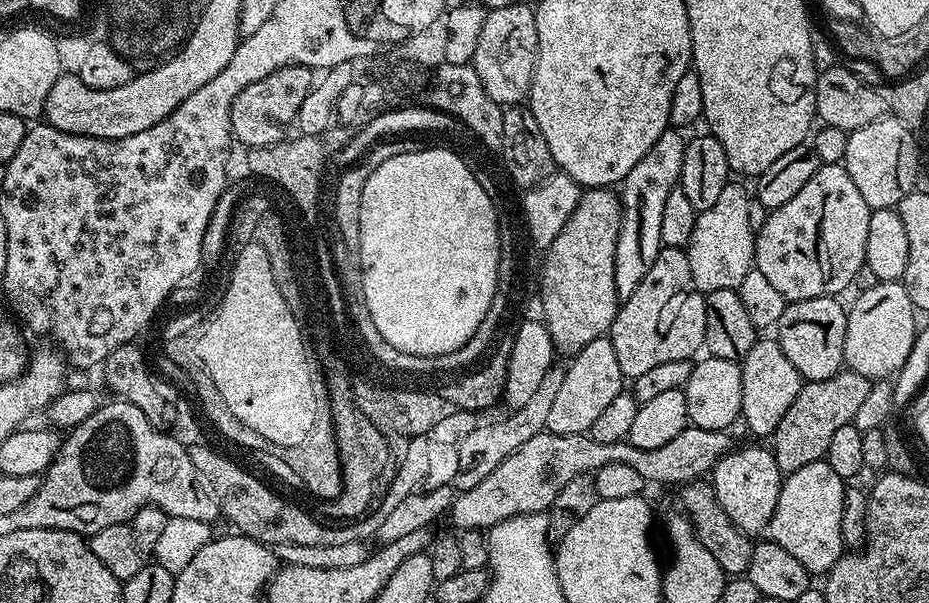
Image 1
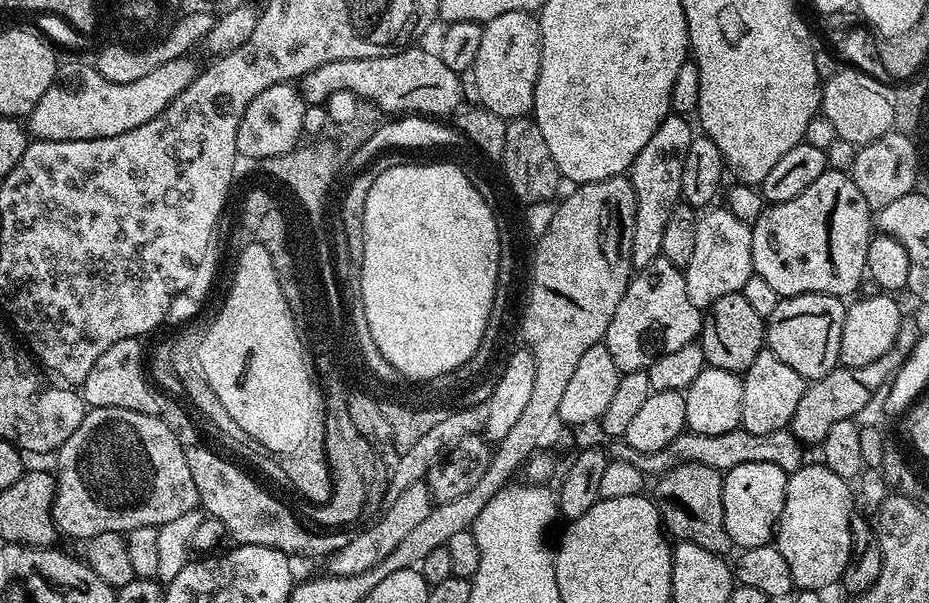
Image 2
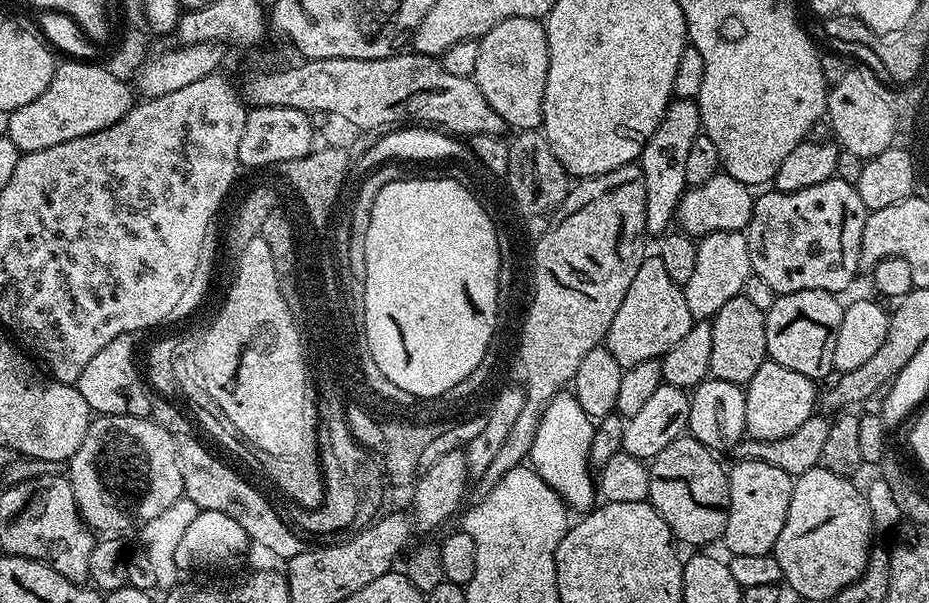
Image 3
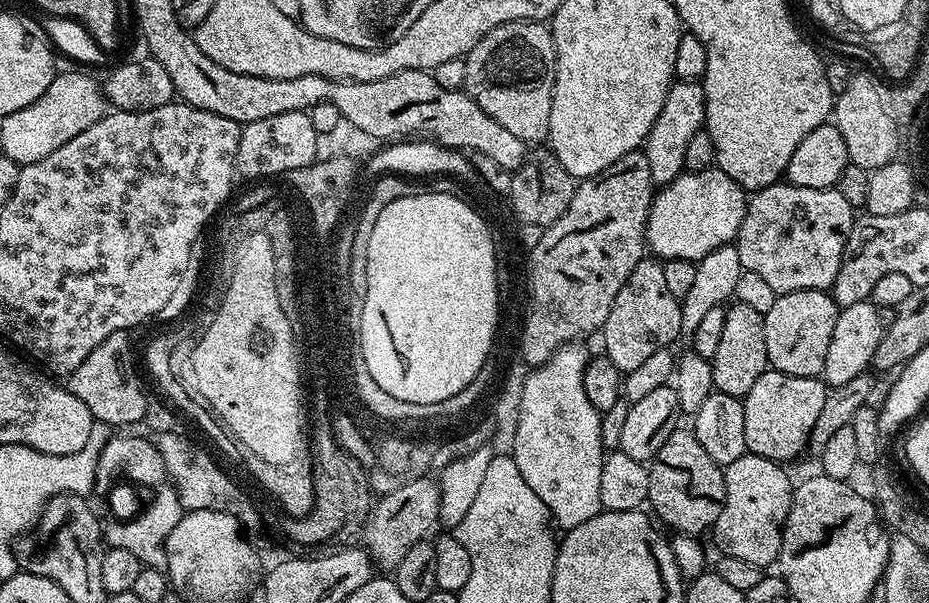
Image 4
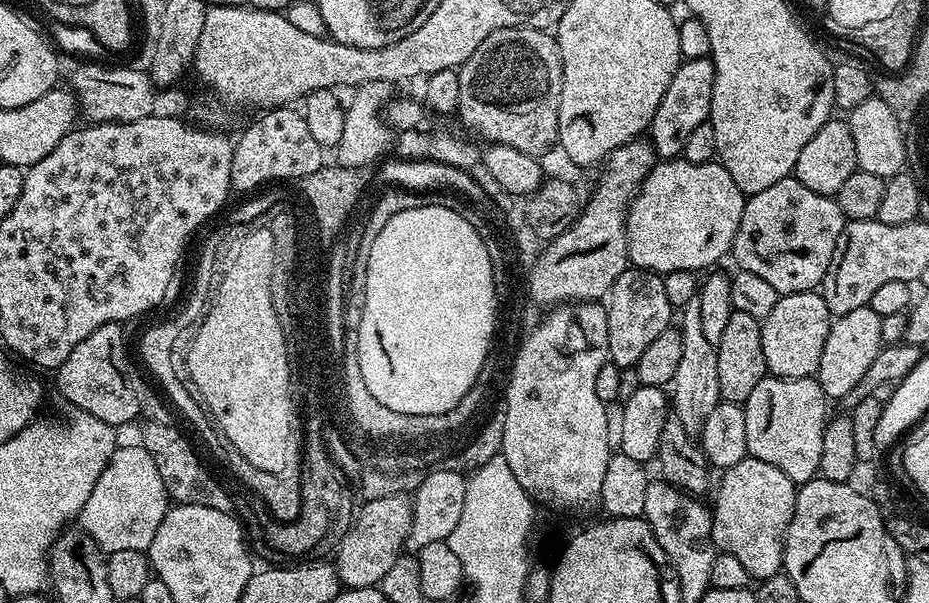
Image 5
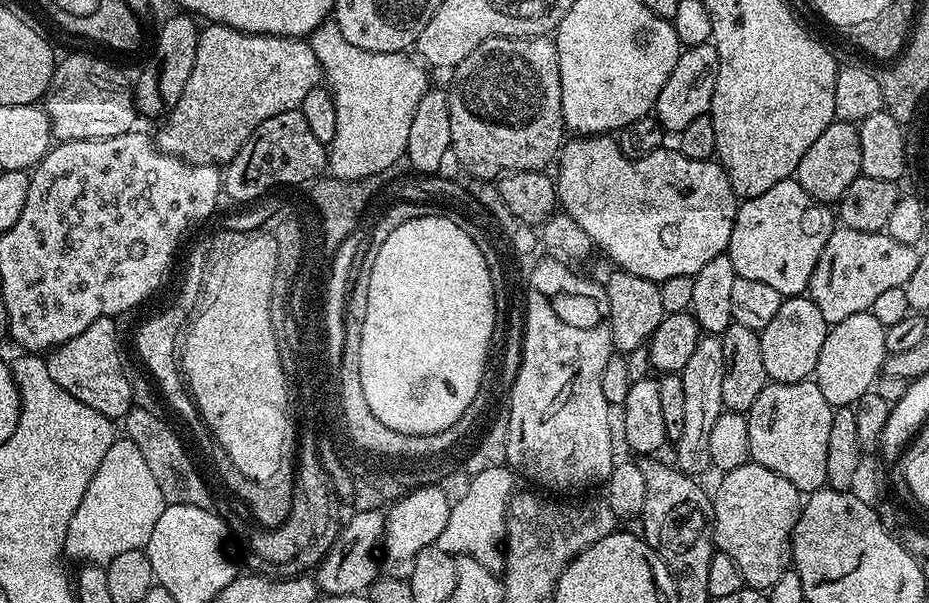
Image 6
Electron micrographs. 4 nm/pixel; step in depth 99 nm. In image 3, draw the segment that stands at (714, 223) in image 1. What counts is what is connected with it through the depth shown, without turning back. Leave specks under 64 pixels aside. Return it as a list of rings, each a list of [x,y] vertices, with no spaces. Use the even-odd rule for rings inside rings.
[[[711,232],[697,243],[696,249],[698,259],[694,265],[694,275],[682,287],[693,321],[711,321],[716,312],[730,302],[730,298],[743,293],[744,284],[753,276],[750,246],[744,232]]]

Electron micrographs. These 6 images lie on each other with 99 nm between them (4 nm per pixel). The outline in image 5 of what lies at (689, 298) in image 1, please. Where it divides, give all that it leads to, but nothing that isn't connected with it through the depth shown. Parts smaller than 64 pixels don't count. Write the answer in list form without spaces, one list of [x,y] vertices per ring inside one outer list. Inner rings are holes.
[[[629,266],[610,286],[606,297],[606,342],[608,358],[620,369],[635,368],[638,358],[650,347],[650,342],[662,334],[672,323],[674,309],[666,298],[666,286],[659,272],[647,272],[644,268]]]

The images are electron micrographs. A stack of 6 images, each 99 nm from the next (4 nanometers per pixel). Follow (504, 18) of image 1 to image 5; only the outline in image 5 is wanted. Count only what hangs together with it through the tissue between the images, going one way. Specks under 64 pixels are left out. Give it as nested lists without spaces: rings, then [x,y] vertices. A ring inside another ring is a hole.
[[[542,28],[498,30],[470,54],[458,71],[458,117],[473,132],[473,137],[481,136],[476,138],[489,145],[514,147],[537,158],[554,148],[558,141],[558,106],[562,98],[562,62],[560,48],[551,31]]]

